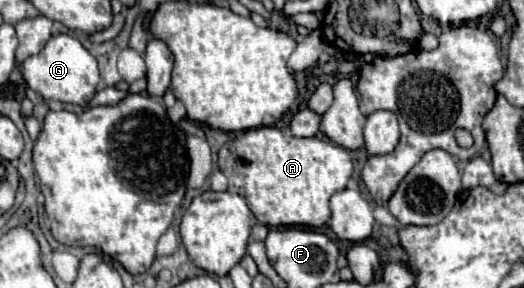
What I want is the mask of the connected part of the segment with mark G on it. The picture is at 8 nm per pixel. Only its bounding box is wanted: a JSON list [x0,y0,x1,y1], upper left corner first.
[21,34,99,106]

